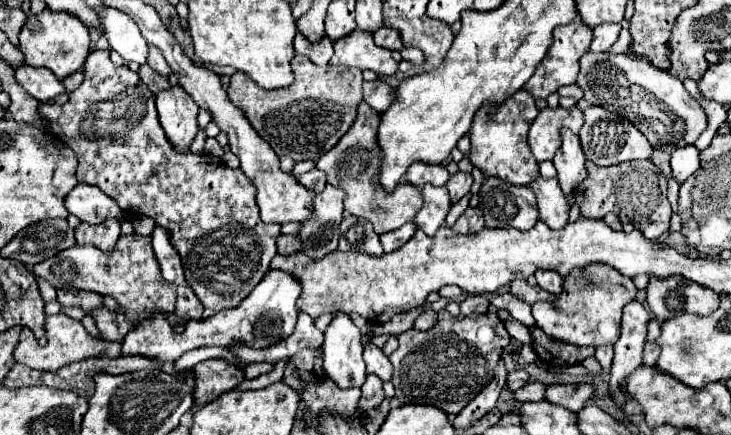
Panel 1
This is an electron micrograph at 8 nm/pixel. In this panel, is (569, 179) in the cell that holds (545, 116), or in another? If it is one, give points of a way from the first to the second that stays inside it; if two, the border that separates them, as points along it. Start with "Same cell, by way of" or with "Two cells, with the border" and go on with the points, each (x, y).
Two cells, with the border (552, 161), (554, 159), (554, 156), (556, 155), (556, 152), (560, 149), (561, 146), (561, 136), (559, 133), (560, 128), (566, 127), (575, 130)

